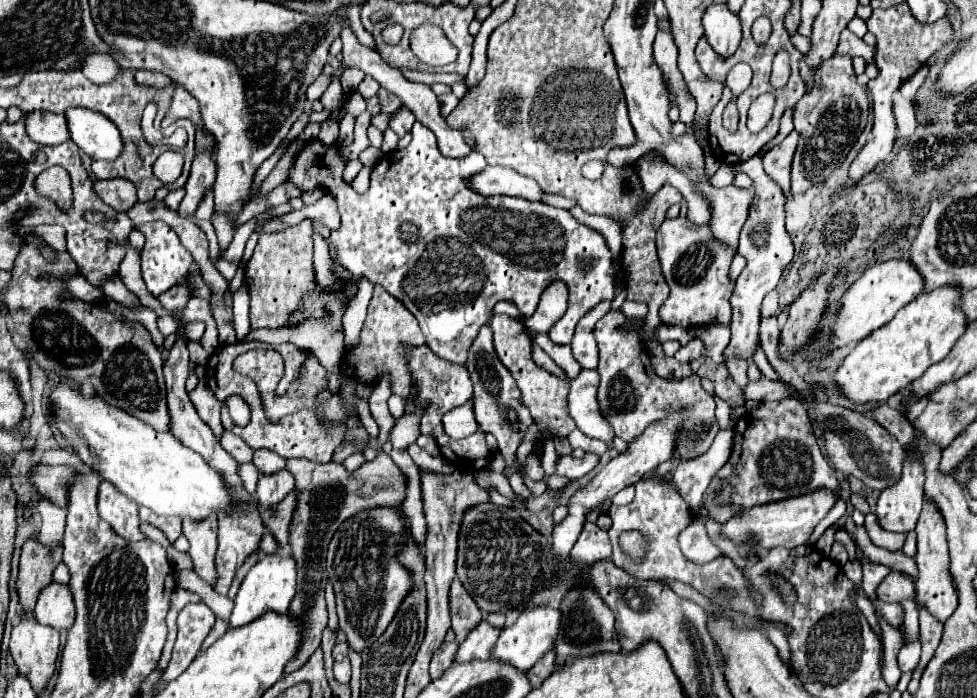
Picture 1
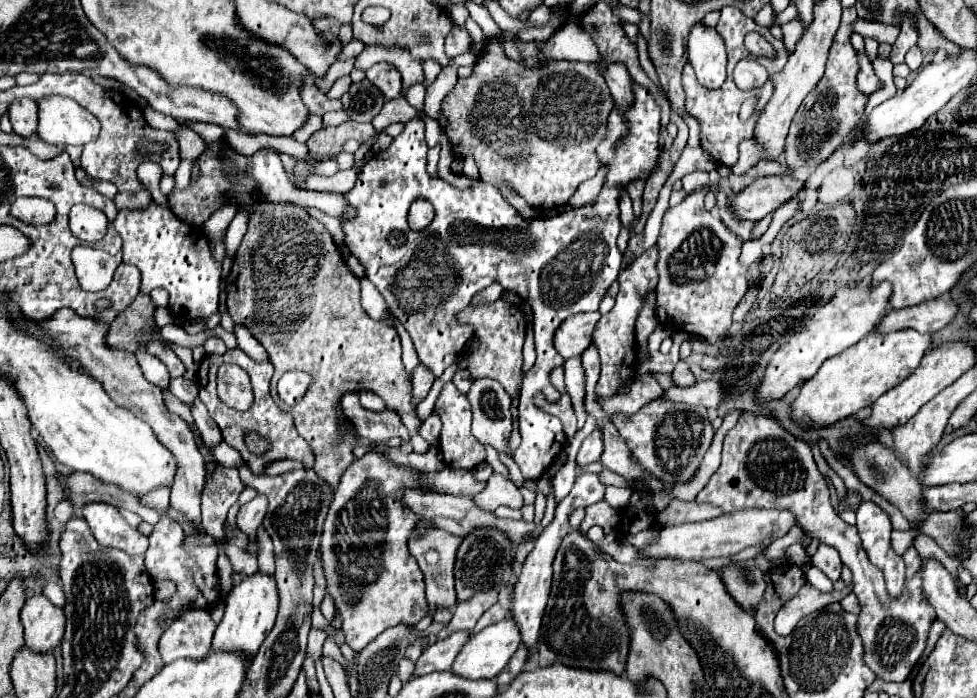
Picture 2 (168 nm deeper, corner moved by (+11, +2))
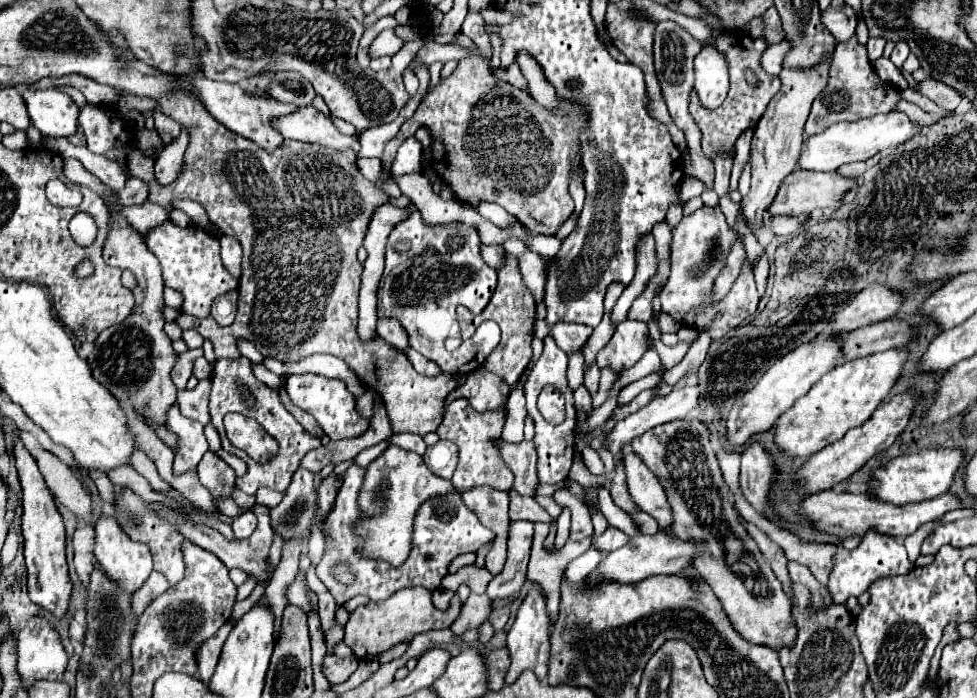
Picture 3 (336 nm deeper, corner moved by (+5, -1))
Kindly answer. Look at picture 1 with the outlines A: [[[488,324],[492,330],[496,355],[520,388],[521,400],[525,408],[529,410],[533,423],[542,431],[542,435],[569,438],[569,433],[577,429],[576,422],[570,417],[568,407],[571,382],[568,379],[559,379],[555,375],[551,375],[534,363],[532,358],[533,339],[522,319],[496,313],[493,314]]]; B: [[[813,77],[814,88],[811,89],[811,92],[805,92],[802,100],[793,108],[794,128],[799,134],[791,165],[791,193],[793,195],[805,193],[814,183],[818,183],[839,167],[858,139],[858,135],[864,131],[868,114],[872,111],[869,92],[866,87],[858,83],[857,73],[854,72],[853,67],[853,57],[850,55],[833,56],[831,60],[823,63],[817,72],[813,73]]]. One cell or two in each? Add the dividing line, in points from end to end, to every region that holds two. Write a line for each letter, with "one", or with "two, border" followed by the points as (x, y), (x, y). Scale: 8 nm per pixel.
A: one
B: one

